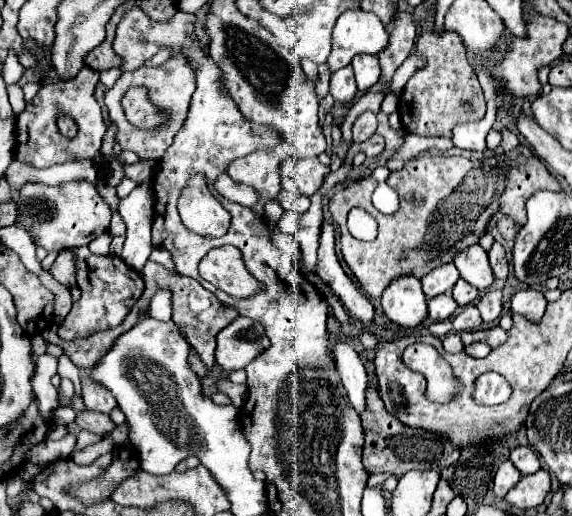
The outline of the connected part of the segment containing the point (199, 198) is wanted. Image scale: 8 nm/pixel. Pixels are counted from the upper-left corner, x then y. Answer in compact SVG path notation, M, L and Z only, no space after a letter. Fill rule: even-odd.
M193 176L179 198L179 214L183 224L209 238L219 238L229 228L229 212L213 198L203 176Z

